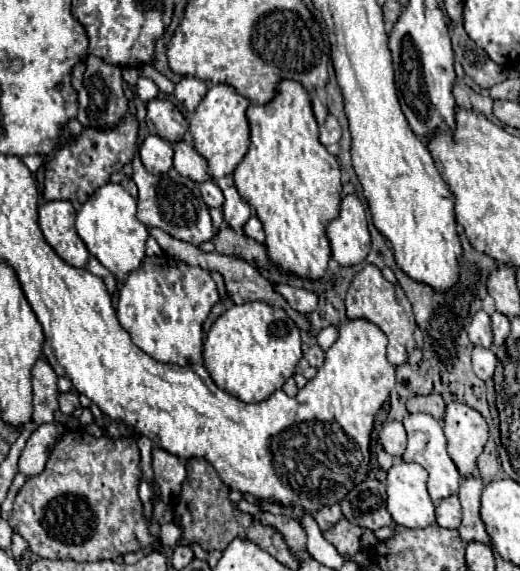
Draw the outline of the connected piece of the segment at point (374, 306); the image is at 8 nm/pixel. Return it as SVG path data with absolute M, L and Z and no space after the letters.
M373 264L365 266L351 282L349 292L345 296L345 304L347 304L347 318L349 320L369 320L375 326L379 326L389 344L387 344L387 360L393 366L405 364L409 354L415 348L415 338L413 338L413 330L415 330L415 318L413 318L413 310L411 310L411 302L407 300L407 296L403 294L401 286L393 286L391 282L387 282L381 274L381 270Z

